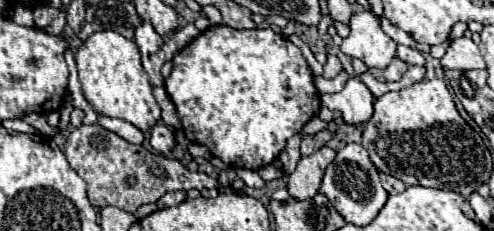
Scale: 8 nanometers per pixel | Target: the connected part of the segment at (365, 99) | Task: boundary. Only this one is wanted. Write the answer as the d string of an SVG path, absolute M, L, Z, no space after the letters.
M350 77L340 93L322 95L322 105L326 105L332 111L334 109L342 111L342 121L348 125L368 121L374 113L372 103L374 97L370 89L358 77Z

